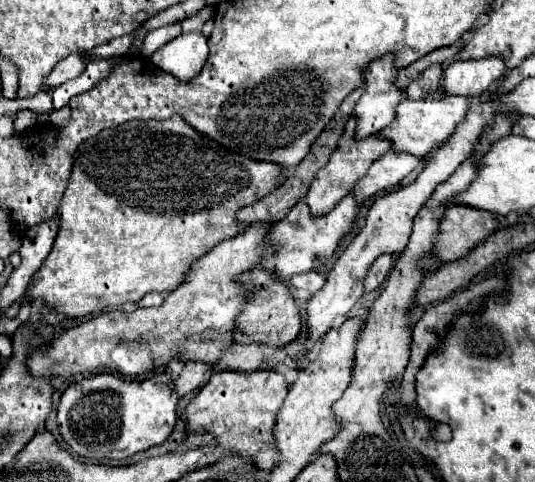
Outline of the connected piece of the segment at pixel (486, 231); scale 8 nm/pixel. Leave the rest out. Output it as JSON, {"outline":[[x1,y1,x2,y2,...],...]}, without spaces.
{"outline":[[450,205,440,223,440,237,434,255,442,261,456,261,468,255,476,243,496,231,496,215,468,205]]}

